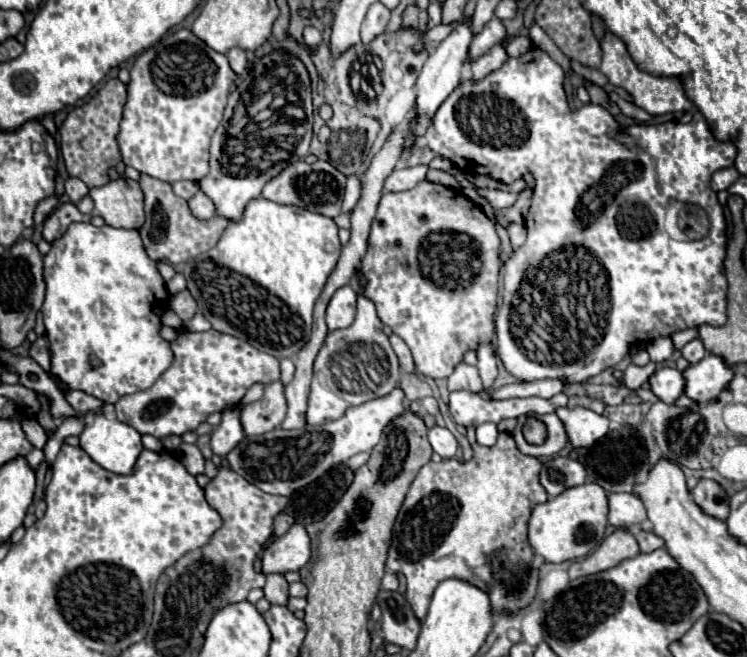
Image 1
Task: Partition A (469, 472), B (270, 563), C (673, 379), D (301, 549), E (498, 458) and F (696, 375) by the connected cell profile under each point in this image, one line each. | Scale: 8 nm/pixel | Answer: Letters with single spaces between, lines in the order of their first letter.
A E
B D
C
F

